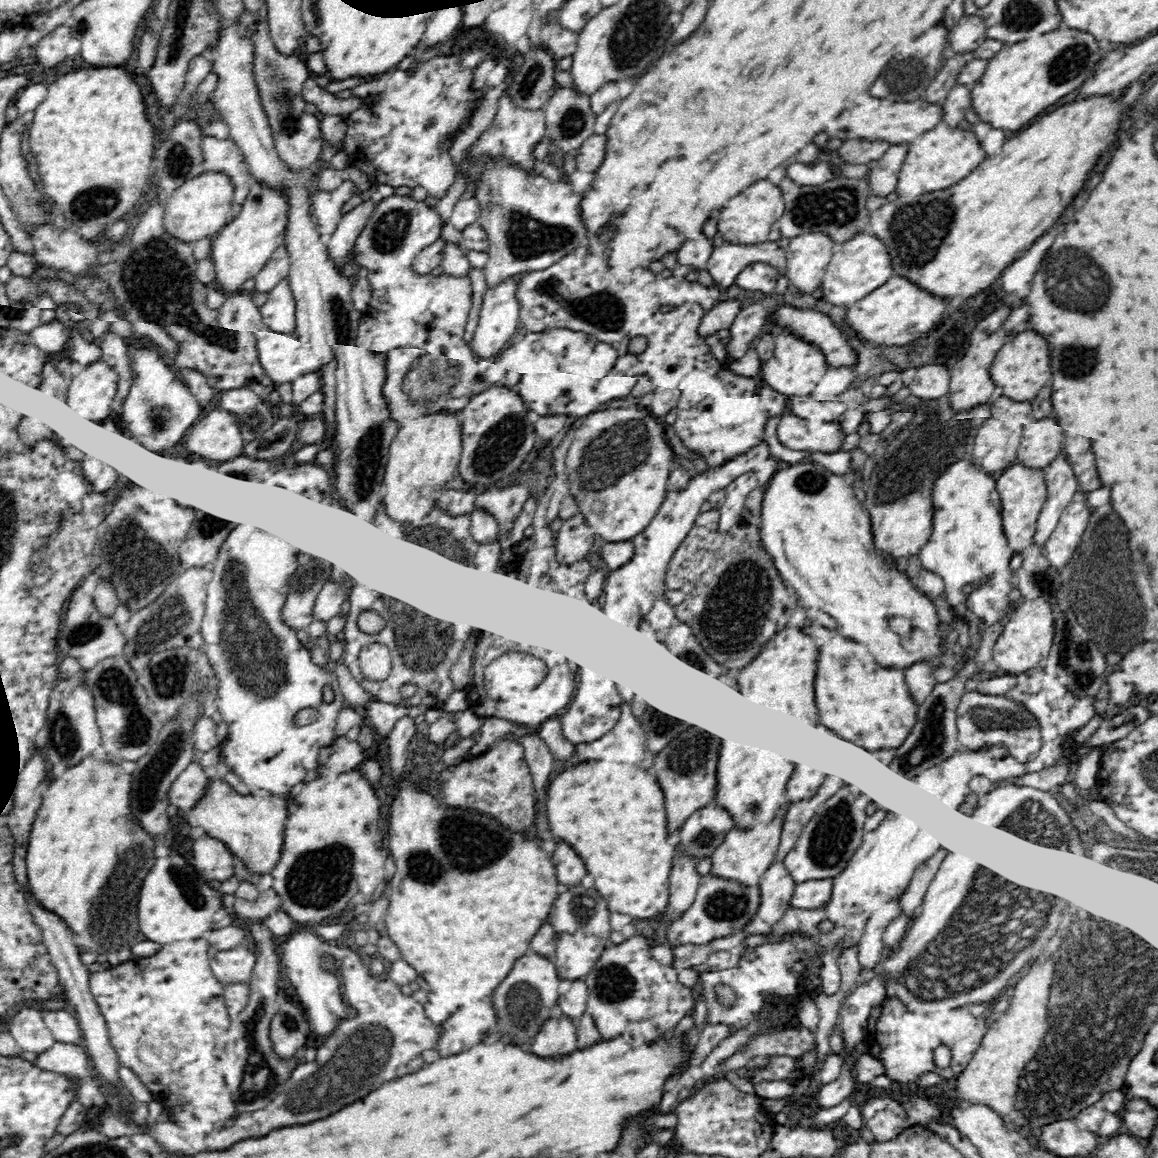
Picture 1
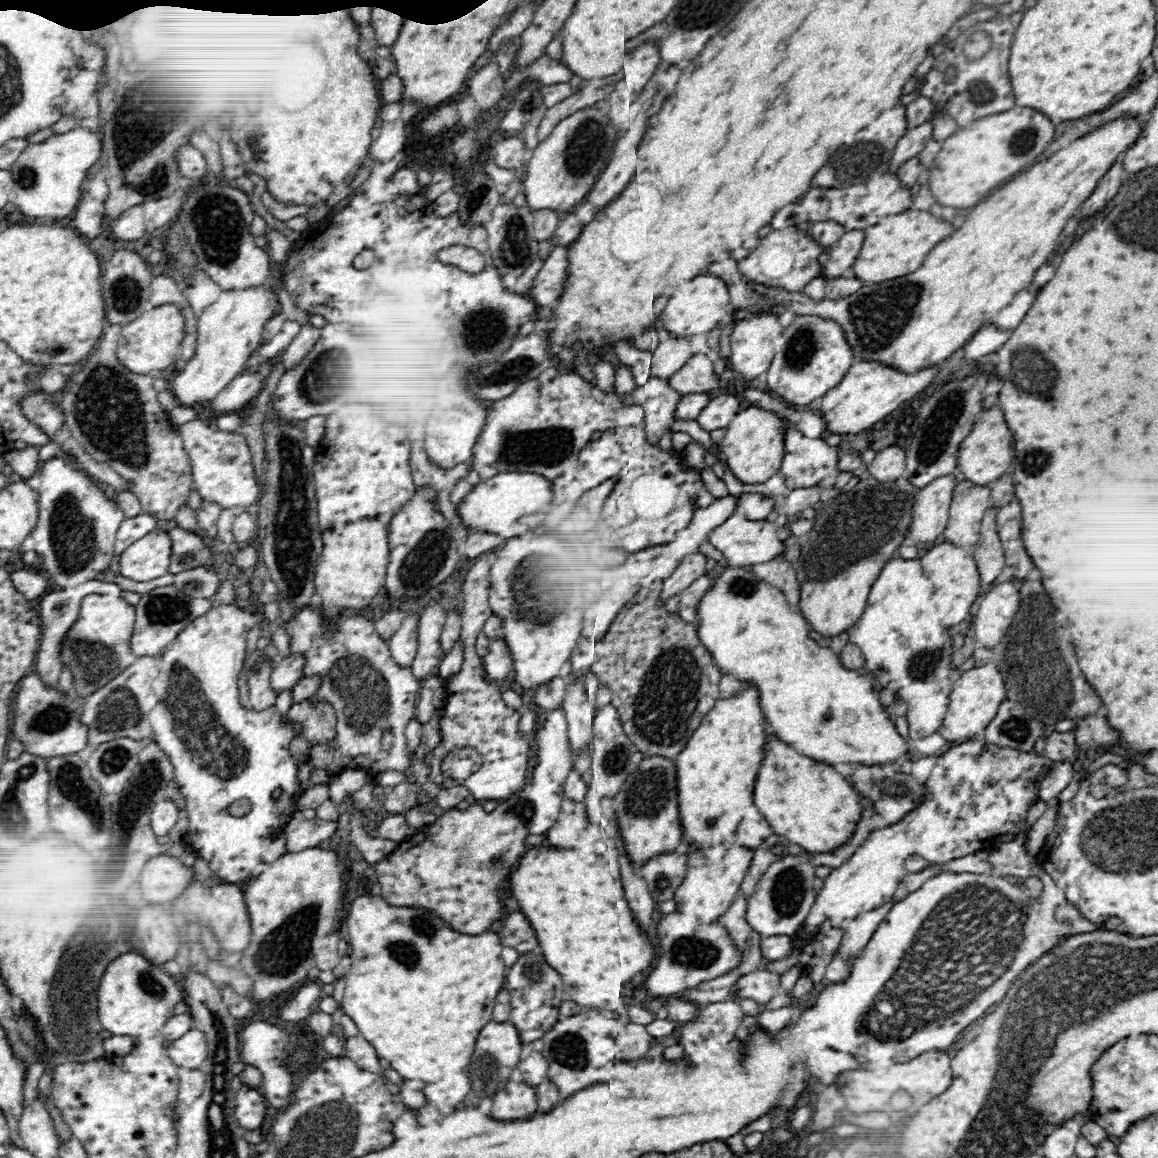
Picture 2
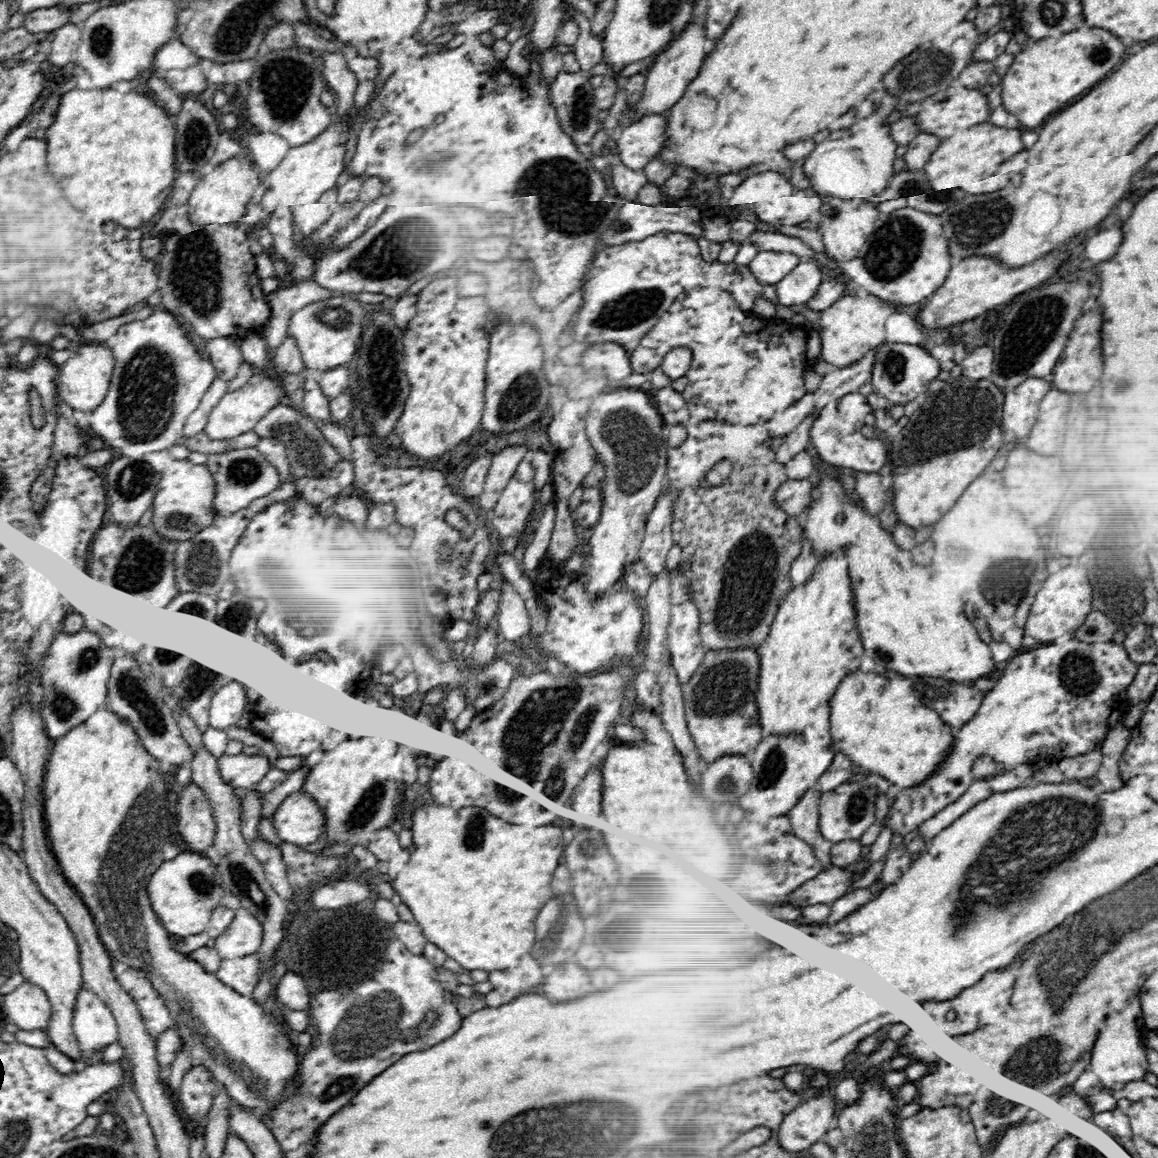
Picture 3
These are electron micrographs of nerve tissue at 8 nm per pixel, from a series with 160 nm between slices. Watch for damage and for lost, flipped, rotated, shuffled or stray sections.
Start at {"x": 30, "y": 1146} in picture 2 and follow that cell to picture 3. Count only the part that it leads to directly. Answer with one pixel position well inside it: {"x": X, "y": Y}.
{"x": 94, "y": 1023}

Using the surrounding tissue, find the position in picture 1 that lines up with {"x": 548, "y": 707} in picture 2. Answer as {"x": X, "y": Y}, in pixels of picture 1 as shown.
{"x": 628, "y": 575}

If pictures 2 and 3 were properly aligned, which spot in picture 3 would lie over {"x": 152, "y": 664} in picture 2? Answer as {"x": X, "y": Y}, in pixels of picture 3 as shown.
{"x": 226, "y": 530}

